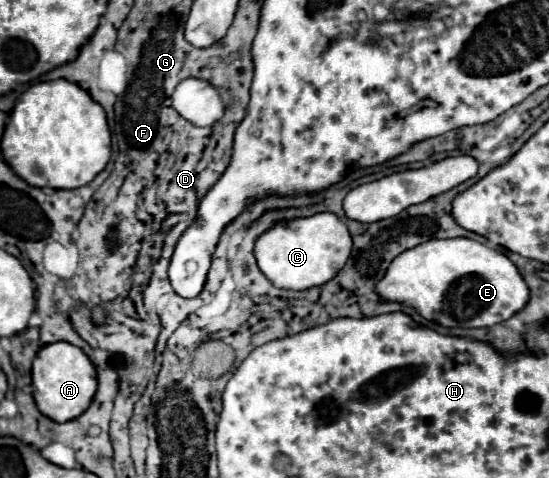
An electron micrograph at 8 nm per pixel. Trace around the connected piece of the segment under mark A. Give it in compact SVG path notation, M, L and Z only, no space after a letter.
M66 341L44 345L38 351L32 365L31 377L35 389L33 397L40 413L44 413L56 423L66 423L82 415L82 411L90 407L92 397L96 393L96 369L92 361L80 347L70 345Z

